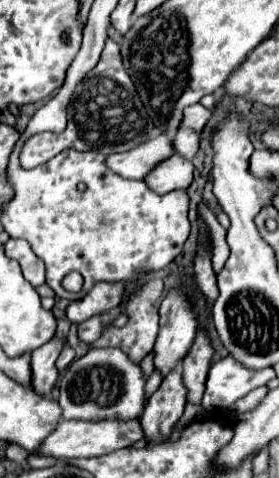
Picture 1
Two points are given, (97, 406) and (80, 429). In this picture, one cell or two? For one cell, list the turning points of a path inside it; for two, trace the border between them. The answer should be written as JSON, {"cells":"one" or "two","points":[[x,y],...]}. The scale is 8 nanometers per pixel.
{"cells":"two","points":[[62,419],[81,419],[92,421],[102,419],[140,419]]}

